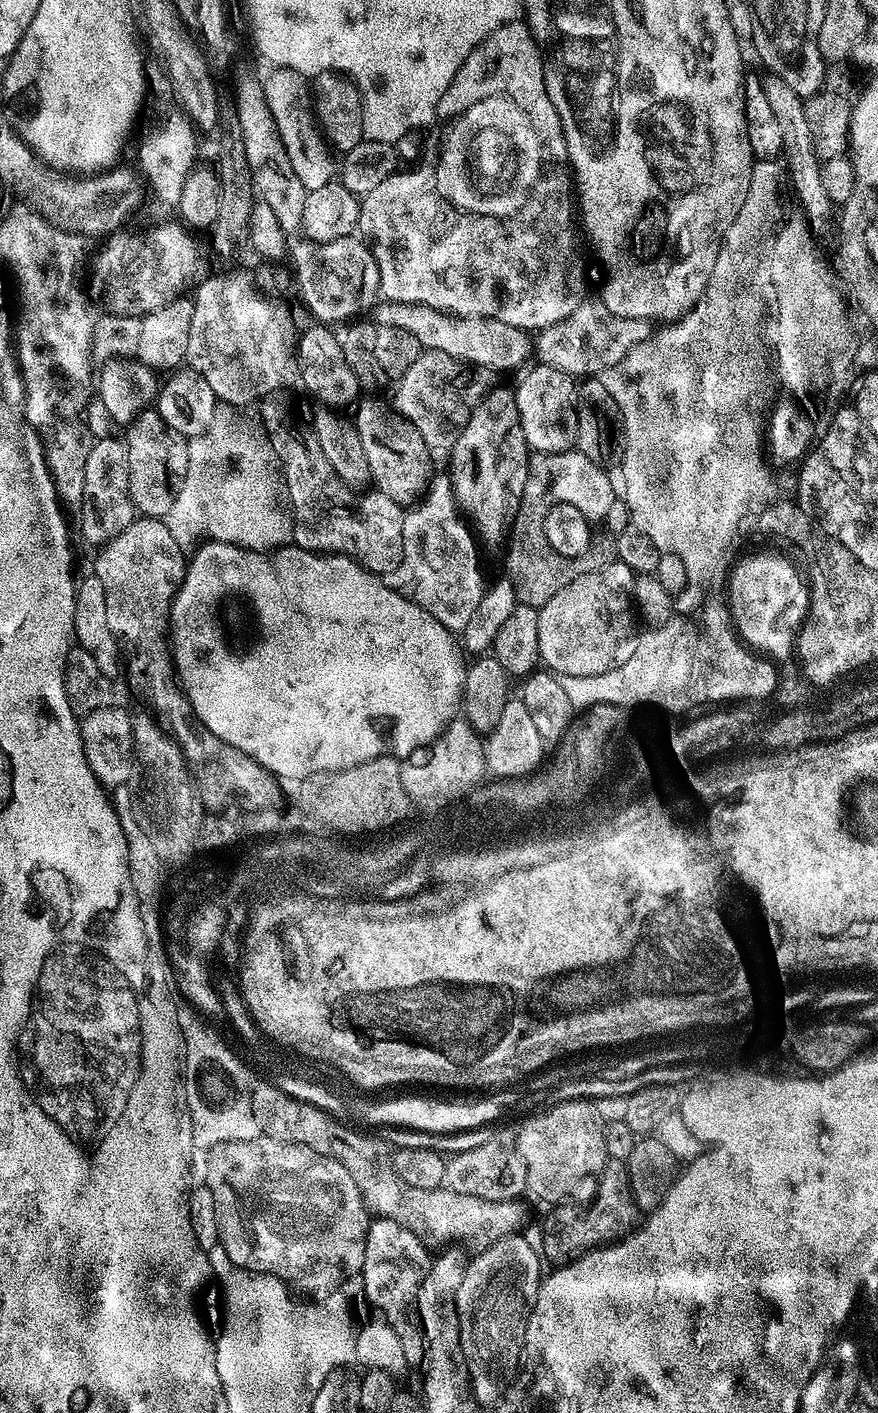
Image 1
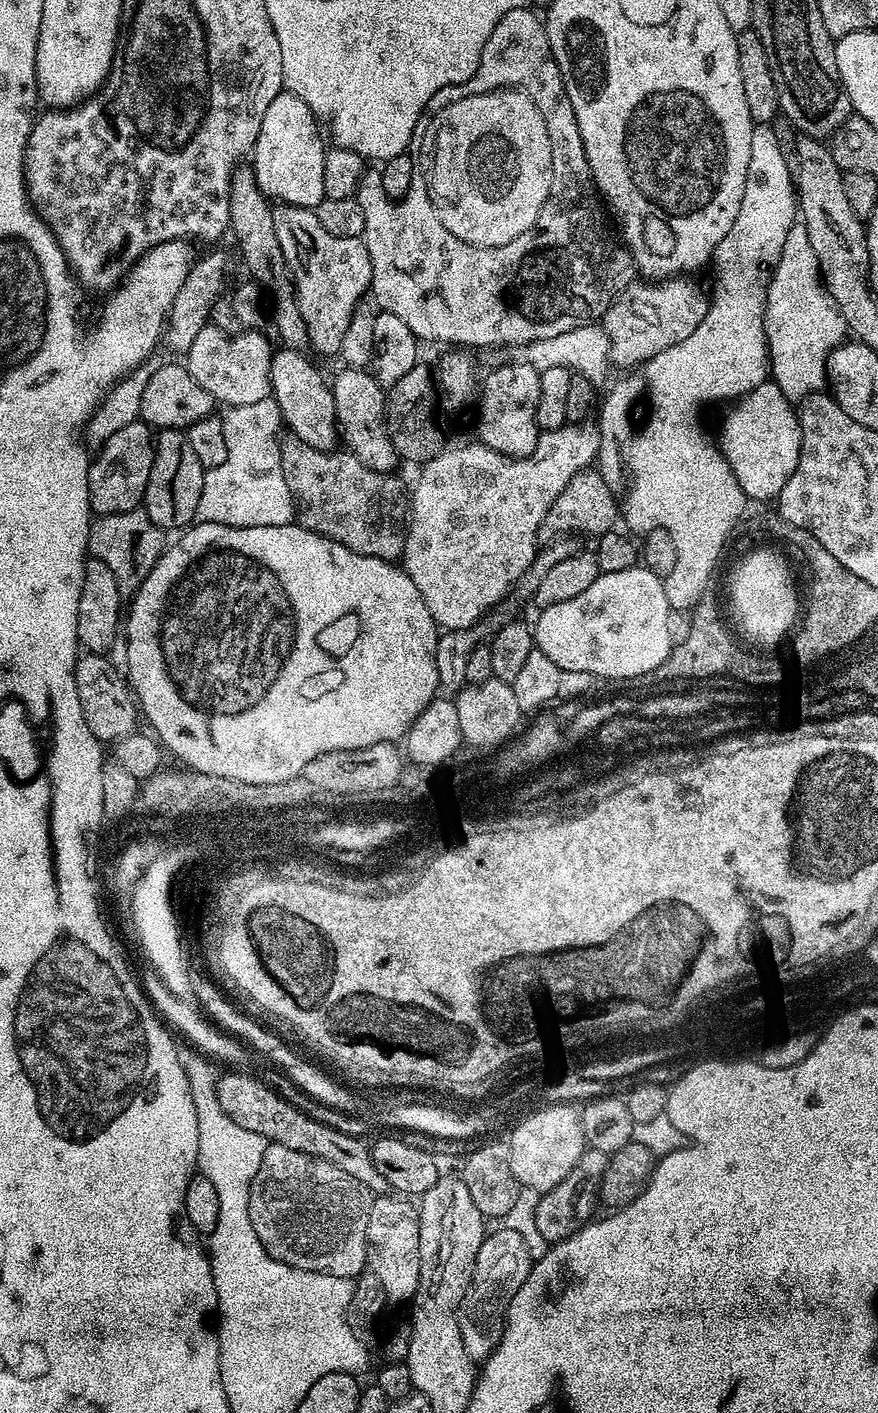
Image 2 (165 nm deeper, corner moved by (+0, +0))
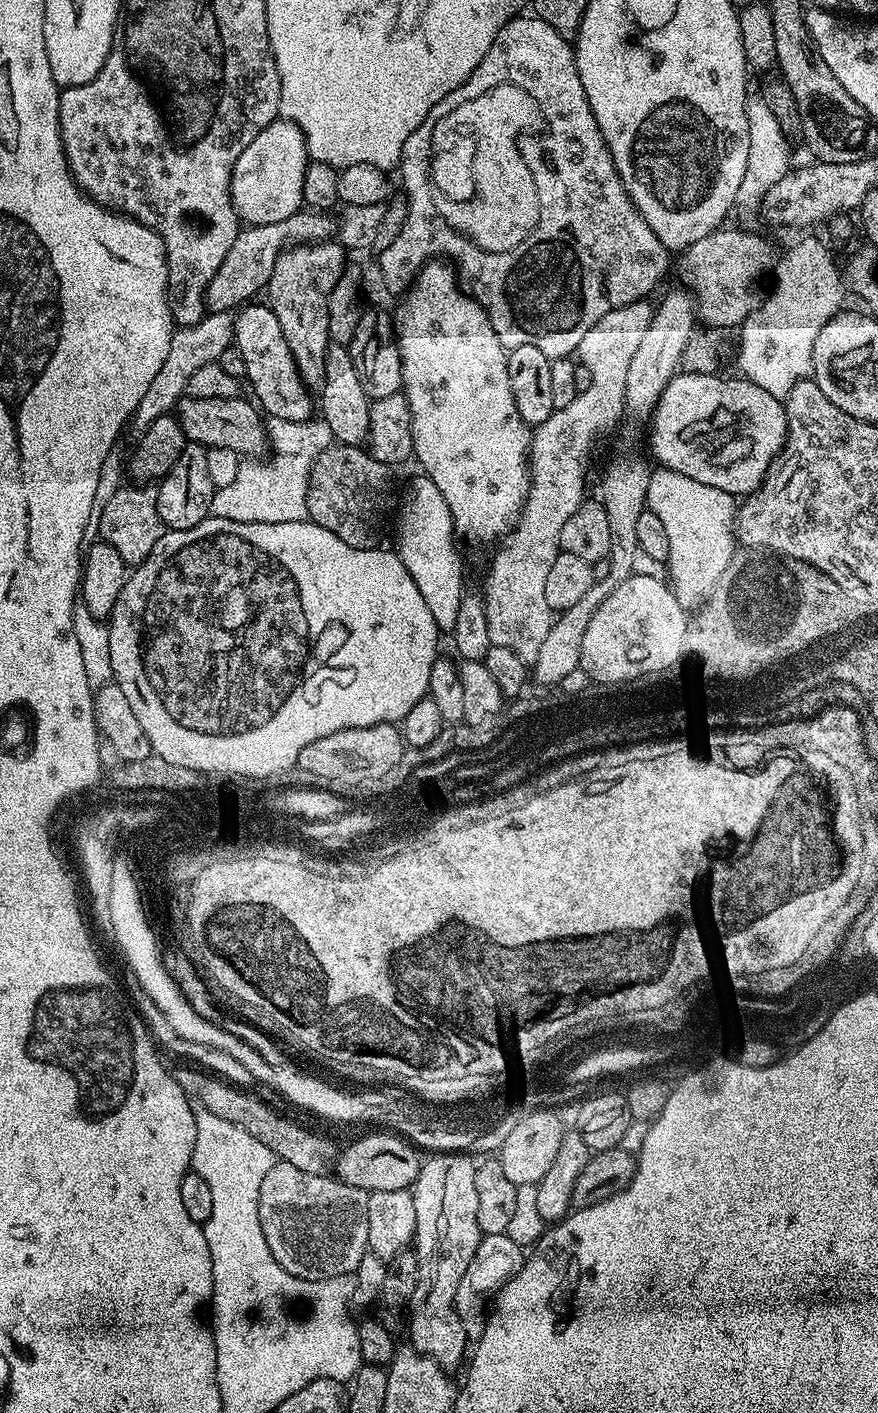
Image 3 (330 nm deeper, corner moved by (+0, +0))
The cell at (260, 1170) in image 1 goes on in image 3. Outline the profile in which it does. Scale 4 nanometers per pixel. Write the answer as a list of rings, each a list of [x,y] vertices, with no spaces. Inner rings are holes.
[[[283,1162],[272,1164],[266,1178],[262,1178],[262,1186],[258,1190],[258,1218],[262,1226],[262,1234],[266,1234],[266,1246],[270,1246],[270,1254],[274,1254],[274,1258],[278,1258],[282,1270],[303,1280],[325,1280],[335,1276],[353,1275],[358,1262],[362,1262],[365,1252],[368,1251],[368,1198],[369,1193],[363,1192],[358,1186],[350,1186],[346,1182],[337,1180],[335,1175],[306,1174],[306,1170],[298,1170],[298,1166],[290,1166]]]

